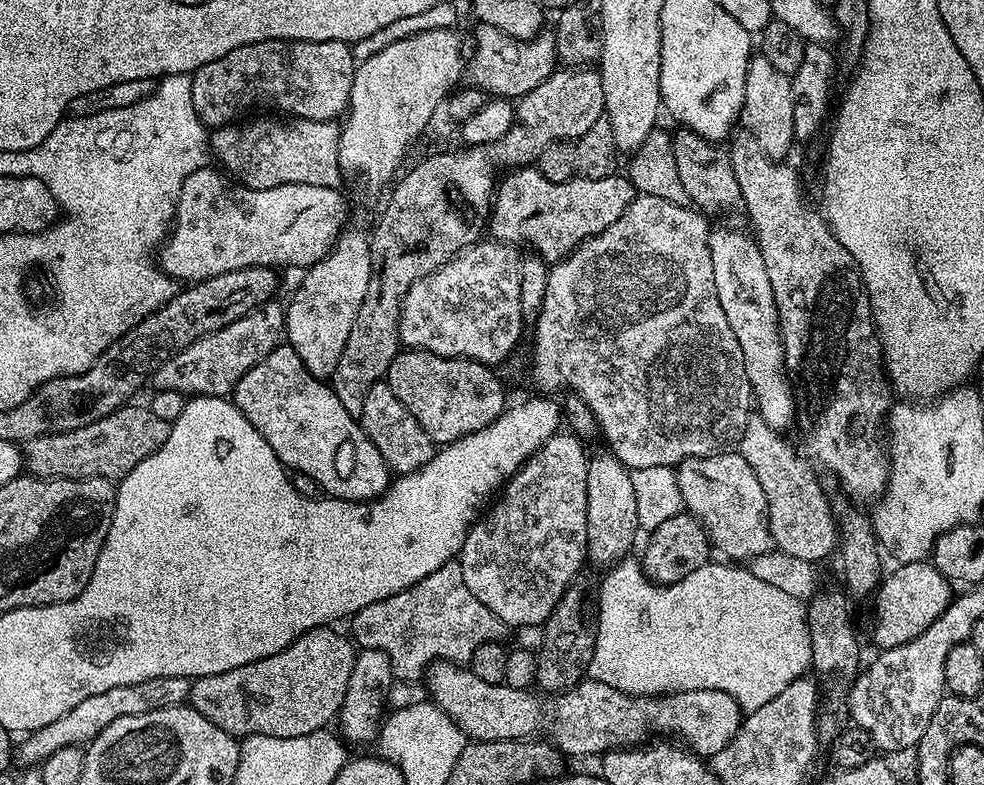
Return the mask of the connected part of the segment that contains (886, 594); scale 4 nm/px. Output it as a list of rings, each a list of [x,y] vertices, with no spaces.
[[[927,559],[909,564],[896,564],[893,572],[883,577],[874,593],[876,600],[876,625],[872,628],[872,640],[877,649],[902,646],[927,630],[954,599],[953,585]]]

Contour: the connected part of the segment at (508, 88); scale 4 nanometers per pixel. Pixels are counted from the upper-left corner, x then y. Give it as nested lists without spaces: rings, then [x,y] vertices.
[[[480,24],[477,29],[476,49],[473,52],[471,49],[466,76],[489,97],[519,98],[534,90],[534,86],[546,82],[546,78],[557,71],[556,39],[551,31],[541,31],[534,40],[515,40],[494,30],[494,26]]]

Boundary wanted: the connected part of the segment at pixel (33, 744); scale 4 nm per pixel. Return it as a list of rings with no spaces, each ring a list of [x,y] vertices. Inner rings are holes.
[[[171,676],[170,678],[150,678],[150,682],[138,682],[130,686],[114,686],[114,690],[106,690],[106,694],[94,694],[94,698],[86,698],[86,702],[78,702],[74,710],[62,714],[50,726],[42,726],[37,732],[27,733],[24,740],[18,744],[18,760],[24,766],[36,766],[45,760],[54,750],[74,748],[87,745],[110,722],[118,718],[126,718],[134,714],[150,714],[150,710],[162,710],[175,704],[185,703],[192,691],[192,680],[186,676]]]

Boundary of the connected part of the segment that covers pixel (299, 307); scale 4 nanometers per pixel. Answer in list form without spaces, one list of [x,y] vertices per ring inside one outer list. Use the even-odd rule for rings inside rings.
[[[341,232],[336,244],[324,257],[303,273],[304,281],[296,288],[292,301],[287,301],[284,326],[287,343],[292,345],[298,358],[310,370],[310,374],[319,380],[331,381],[334,370],[338,370],[338,358],[342,358],[342,350],[346,350],[346,338],[350,338],[350,326],[354,326],[354,318],[358,314],[358,306],[362,306],[362,298],[366,298],[368,283],[372,277],[372,246],[370,236],[365,232]]]

